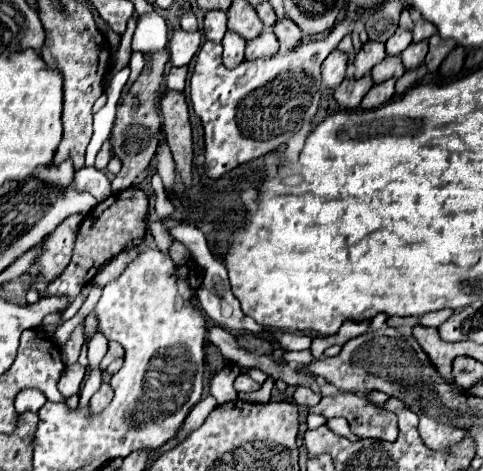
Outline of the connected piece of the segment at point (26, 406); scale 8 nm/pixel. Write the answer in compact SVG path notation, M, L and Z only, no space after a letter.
M22 390L16 396L16 410L18 412L38 412L46 404L46 396L38 390Z

